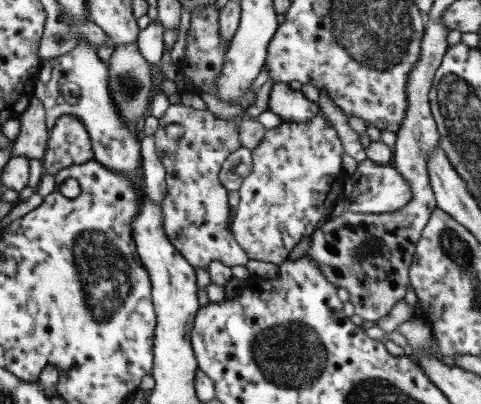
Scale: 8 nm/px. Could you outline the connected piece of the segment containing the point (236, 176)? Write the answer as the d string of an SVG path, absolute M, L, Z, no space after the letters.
M242 147L232 152L220 170L220 182L222 186L230 190L240 190L242 183L254 170L254 157L252 150Z

